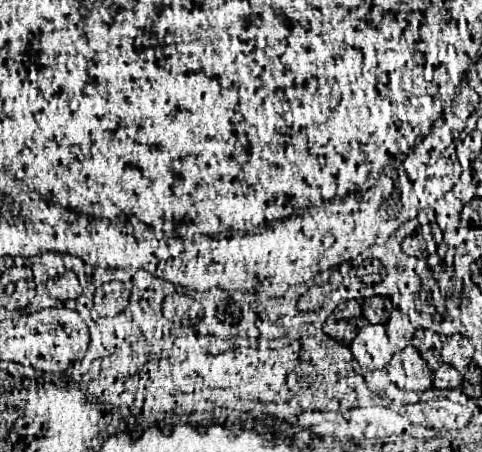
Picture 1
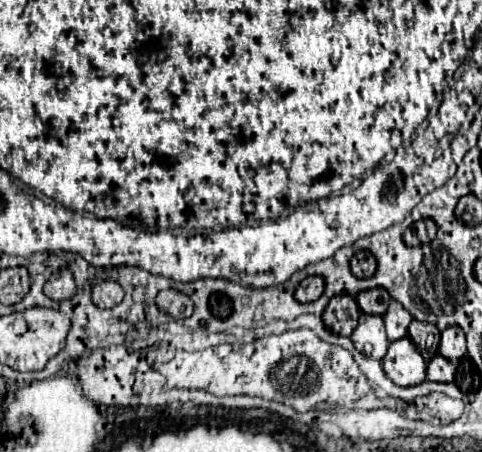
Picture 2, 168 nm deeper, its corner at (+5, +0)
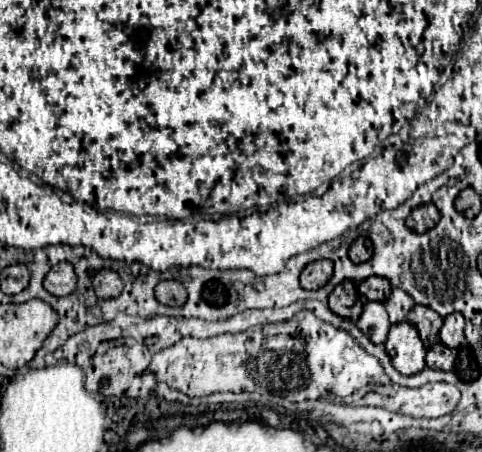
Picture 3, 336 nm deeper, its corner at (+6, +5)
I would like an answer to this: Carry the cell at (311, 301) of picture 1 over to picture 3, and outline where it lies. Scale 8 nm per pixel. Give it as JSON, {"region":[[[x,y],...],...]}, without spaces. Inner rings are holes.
{"region":[[[316,260],[310,262],[300,274],[300,286],[304,290],[318,290],[322,288],[332,276],[332,262],[330,260]]]}

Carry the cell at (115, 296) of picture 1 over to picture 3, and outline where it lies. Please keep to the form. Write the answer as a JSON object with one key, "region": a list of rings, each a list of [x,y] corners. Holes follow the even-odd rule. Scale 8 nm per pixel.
{"region":[[[100,270],[94,276],[94,290],[98,298],[116,298],[122,292],[122,280],[114,270]]]}

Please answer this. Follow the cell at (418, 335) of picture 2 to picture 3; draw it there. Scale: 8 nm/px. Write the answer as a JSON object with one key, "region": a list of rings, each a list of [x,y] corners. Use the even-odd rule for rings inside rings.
{"region":[[[414,306],[408,314],[408,322],[418,330],[418,334],[424,342],[424,348],[432,348],[436,342],[440,342],[438,330],[442,326],[442,318],[432,308]]]}

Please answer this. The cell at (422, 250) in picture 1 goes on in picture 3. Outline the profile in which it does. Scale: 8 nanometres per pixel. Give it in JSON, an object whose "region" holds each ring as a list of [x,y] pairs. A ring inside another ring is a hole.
{"region":[[[424,204],[418,206],[416,210],[412,210],[412,216],[406,220],[406,226],[410,230],[418,230],[418,232],[426,232],[430,228],[436,226],[436,222],[440,220],[440,212],[434,204]],[[414,218],[414,220],[412,220]]]}

